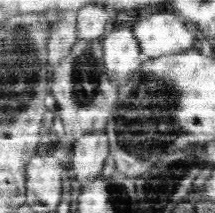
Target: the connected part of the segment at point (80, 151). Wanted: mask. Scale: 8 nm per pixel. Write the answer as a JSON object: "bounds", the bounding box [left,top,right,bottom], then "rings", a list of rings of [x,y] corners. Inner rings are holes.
{"bounds":[73,132,109,184],"rings":[[[106,132],[87,134],[87,138],[81,138],[79,142],[75,142],[73,168],[77,174],[77,182],[85,184],[97,178],[105,166],[107,156],[109,156],[109,140]]]}

